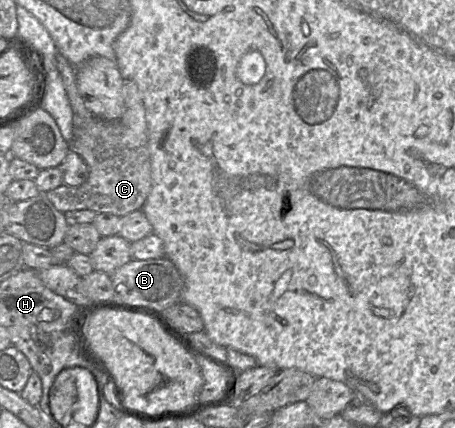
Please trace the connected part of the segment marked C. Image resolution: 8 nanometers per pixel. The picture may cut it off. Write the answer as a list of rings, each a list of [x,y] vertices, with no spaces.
[[[124,79],[123,95],[125,111],[119,119],[107,121],[94,116],[79,126],[73,125],[71,149],[87,164],[89,177],[80,186],[62,184],[46,193],[55,208],[62,213],[92,210],[96,213],[111,213],[121,218],[142,209],[152,189],[146,112],[134,81]]]

